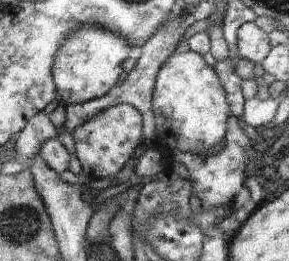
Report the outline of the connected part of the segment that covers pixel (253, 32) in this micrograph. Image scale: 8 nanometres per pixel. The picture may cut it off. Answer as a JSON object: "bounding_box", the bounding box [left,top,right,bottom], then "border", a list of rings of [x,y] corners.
{"bounding_box":[238,22,273,63],"border":[[[254,22],[247,23],[239,28],[239,52],[238,56],[253,63],[265,60],[273,46],[268,40],[268,33],[264,32]]]}

